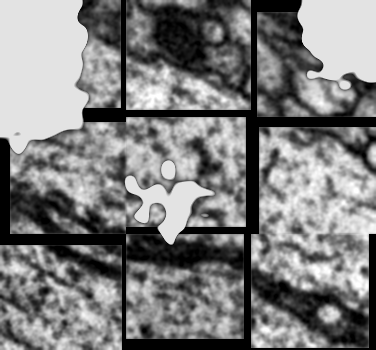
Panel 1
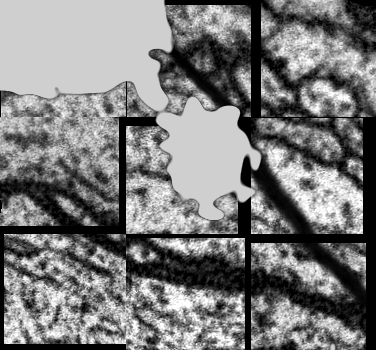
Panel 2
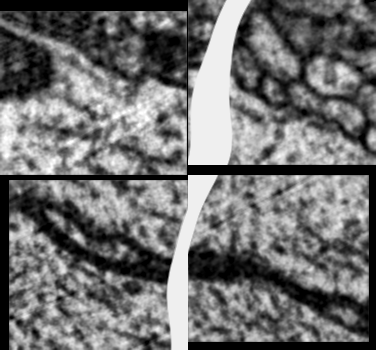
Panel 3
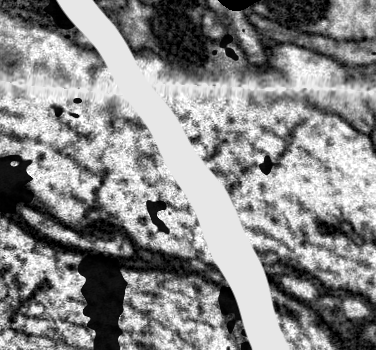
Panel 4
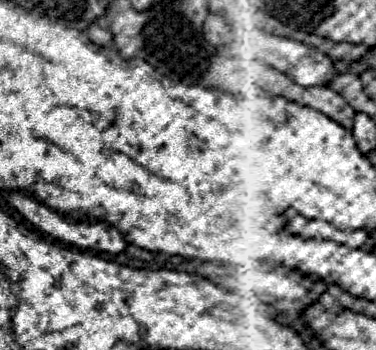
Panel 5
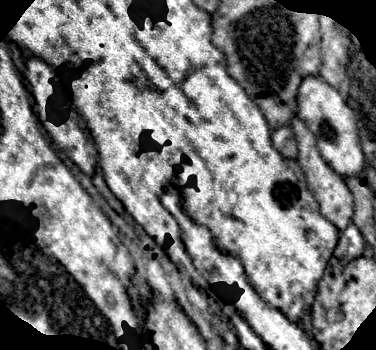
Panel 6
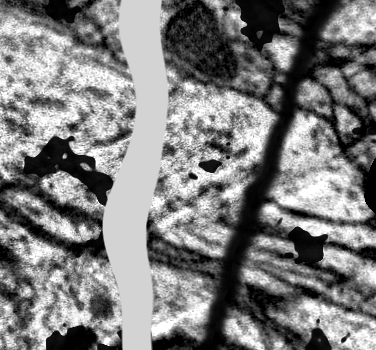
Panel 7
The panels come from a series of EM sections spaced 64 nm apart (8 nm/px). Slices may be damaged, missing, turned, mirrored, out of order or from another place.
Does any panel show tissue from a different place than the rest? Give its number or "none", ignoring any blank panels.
none

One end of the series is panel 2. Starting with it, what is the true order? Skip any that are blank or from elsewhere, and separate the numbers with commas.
2, 3, 1, 4, 5, 7, 6

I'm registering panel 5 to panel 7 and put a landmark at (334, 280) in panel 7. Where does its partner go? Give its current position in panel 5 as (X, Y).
(333, 279)

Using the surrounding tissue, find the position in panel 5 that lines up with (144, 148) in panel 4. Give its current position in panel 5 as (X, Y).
(148, 147)

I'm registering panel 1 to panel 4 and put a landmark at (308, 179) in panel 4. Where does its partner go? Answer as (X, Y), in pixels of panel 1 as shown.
(295, 195)

